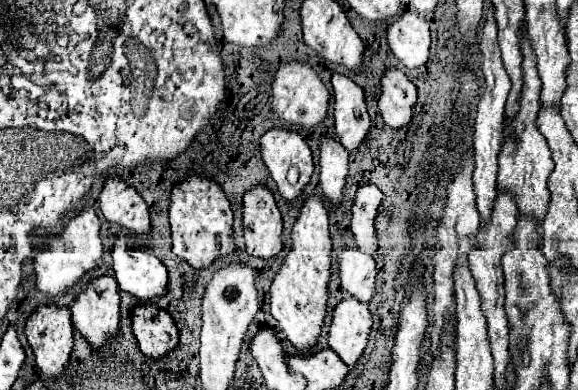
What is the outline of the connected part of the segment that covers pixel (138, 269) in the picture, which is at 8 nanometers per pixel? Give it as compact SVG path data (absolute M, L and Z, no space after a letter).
M117 236L113 244L113 270L119 288L139 300L161 298L169 290L165 264L143 248L125 248L125 238Z

